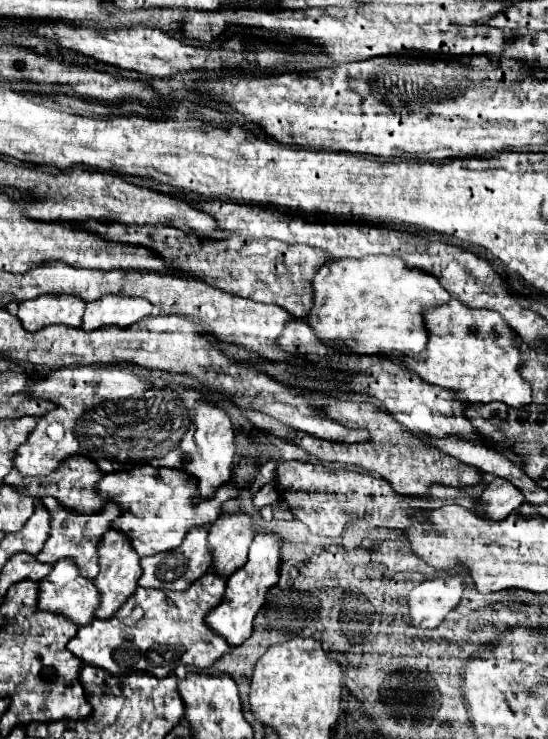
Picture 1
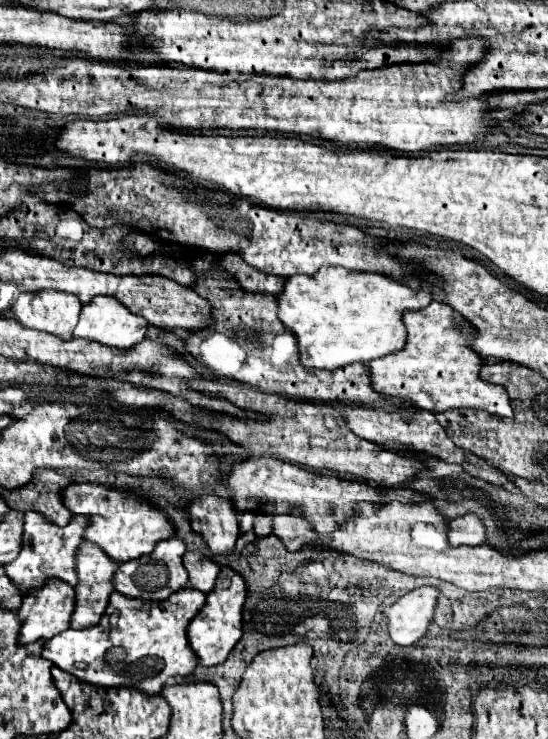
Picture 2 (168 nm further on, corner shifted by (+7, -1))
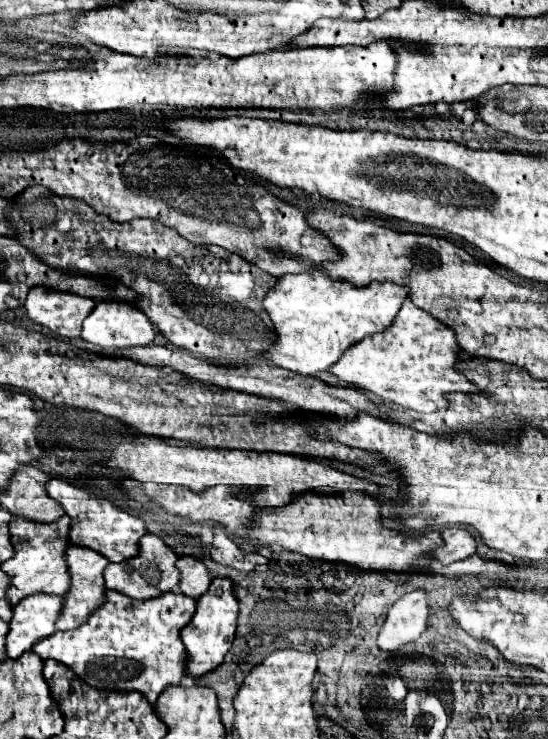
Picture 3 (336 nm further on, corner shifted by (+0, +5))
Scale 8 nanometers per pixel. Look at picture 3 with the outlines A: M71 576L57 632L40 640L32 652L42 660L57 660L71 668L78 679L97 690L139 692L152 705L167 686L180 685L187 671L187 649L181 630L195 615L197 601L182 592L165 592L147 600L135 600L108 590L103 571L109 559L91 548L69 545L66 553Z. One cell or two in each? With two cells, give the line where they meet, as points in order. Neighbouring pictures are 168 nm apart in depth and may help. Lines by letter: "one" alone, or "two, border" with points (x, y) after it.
A: two, border (107, 589), (104, 602), (82, 624), (78, 627), (57, 631)

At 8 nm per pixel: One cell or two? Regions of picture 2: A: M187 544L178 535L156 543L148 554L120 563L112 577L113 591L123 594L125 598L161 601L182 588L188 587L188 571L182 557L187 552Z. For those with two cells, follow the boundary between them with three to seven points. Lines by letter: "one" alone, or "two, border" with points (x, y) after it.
A: one

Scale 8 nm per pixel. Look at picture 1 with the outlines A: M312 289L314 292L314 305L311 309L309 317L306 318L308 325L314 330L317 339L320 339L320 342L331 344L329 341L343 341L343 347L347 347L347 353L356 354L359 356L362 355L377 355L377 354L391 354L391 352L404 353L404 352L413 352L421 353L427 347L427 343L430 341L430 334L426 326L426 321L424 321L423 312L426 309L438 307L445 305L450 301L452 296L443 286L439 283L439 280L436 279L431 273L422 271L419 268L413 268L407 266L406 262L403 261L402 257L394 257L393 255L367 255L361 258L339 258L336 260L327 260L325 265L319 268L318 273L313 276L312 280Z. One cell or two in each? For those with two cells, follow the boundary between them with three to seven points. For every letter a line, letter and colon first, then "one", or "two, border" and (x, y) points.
A: one

